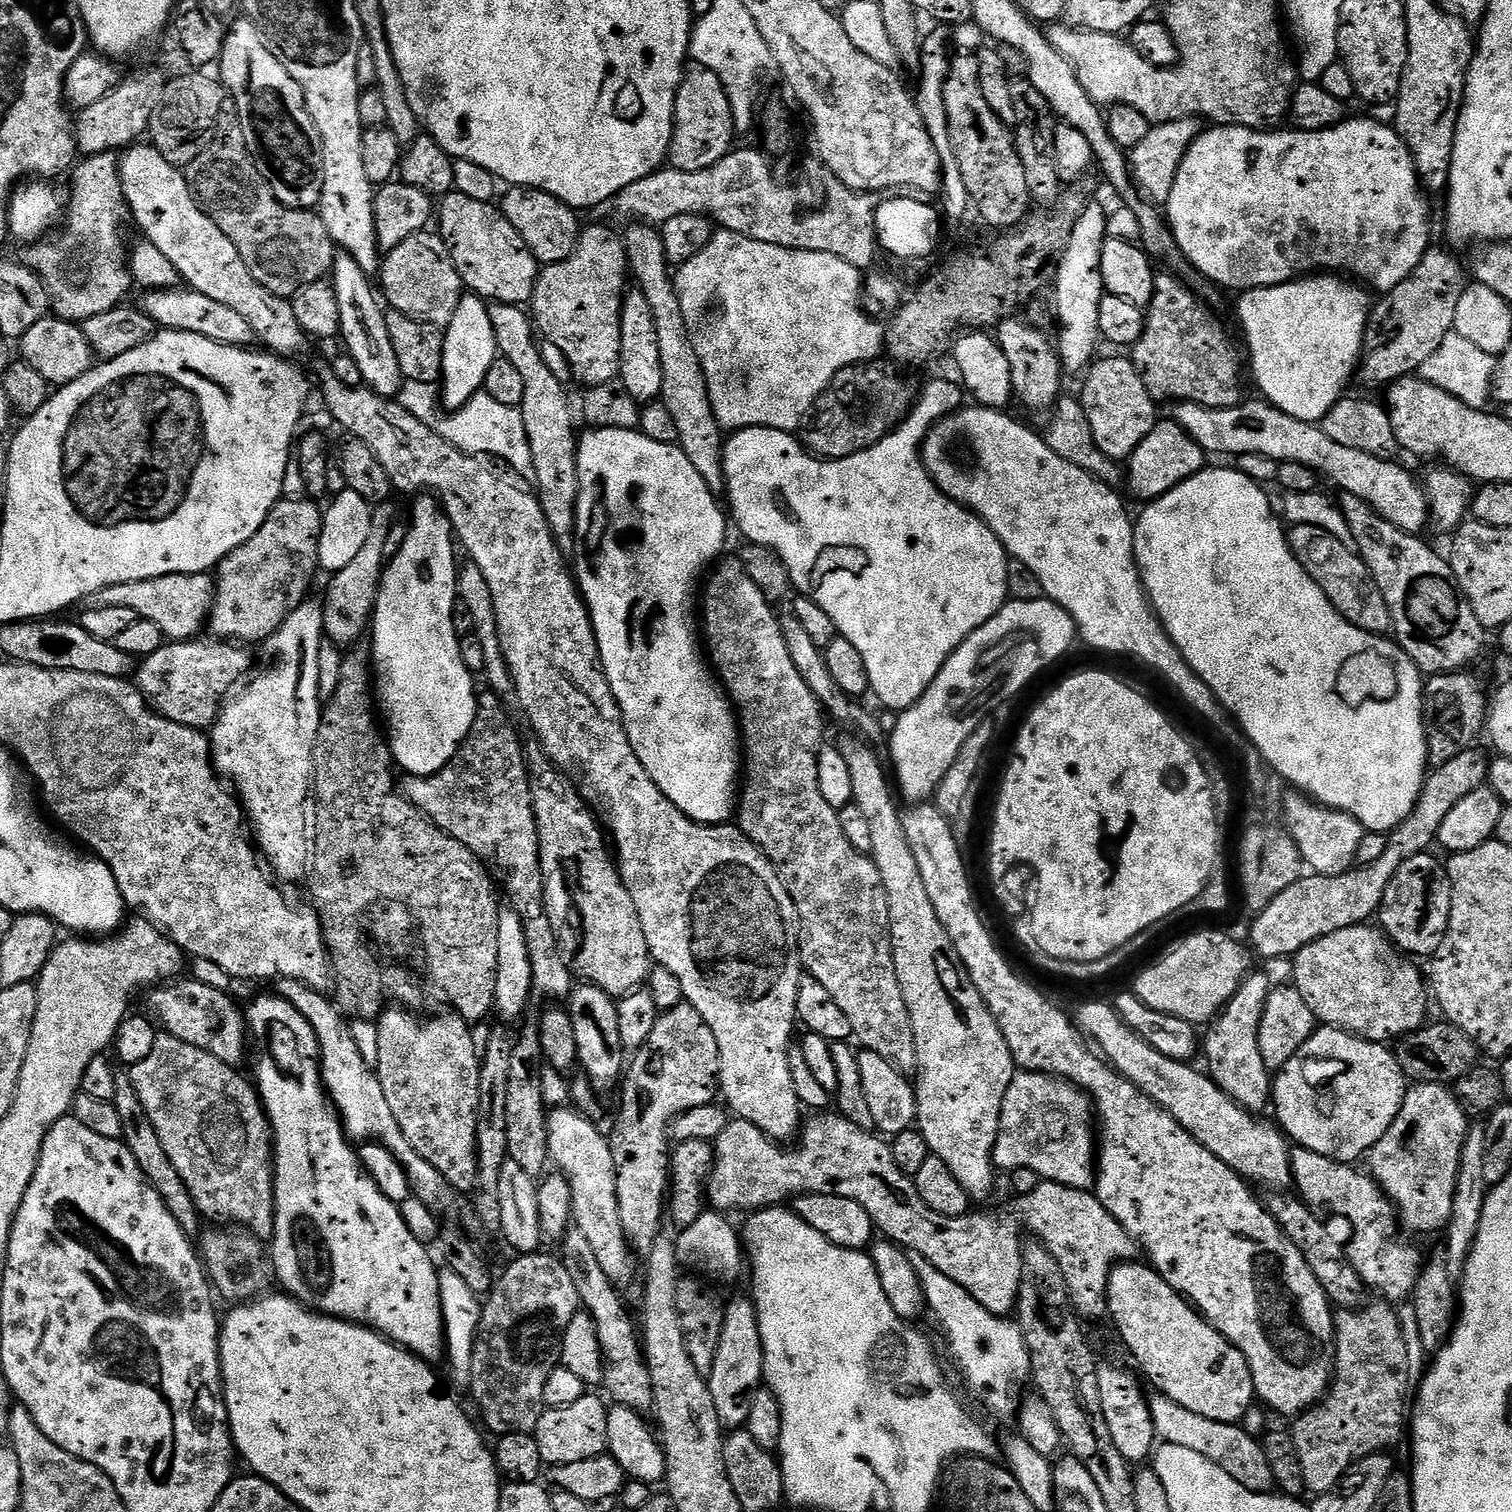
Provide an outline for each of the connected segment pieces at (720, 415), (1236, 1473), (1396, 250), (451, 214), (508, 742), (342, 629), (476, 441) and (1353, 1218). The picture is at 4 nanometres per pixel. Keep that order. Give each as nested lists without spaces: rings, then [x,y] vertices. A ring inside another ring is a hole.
[[[716,230],[713,231],[710,242],[701,252],[694,254],[694,258],[690,258],[675,269],[674,283],[678,306],[682,306],[682,318],[686,318],[690,342],[698,354],[698,358],[702,362],[702,370],[706,374],[712,412],[716,415],[721,429],[724,430],[773,428],[795,433],[796,427],[804,419],[806,419],[805,421],[809,419],[810,413],[817,407],[818,401],[829,391],[827,388],[831,386],[832,379],[835,381],[842,369],[850,368],[853,364],[875,361],[876,355],[879,352],[881,354],[886,344],[885,329],[882,324],[880,328],[879,322],[876,321],[879,319],[869,315],[862,303],[861,269],[850,266],[850,262],[846,262],[834,254],[822,254],[818,250],[794,250],[786,246],[774,246],[770,242],[758,242],[754,238],[746,238],[742,234]]]
[[[1159,1394],[1151,1397],[1150,1407],[1156,1435],[1163,1443],[1186,1446],[1186,1450],[1194,1450],[1194,1454],[1202,1454],[1202,1458],[1210,1458],[1210,1462],[1226,1470],[1234,1482],[1246,1486],[1246,1490],[1251,1492],[1268,1494],[1276,1488],[1276,1479],[1270,1470],[1270,1462],[1266,1462],[1263,1443],[1244,1431],[1240,1424],[1210,1422],[1210,1418],[1190,1414],[1190,1410]]]
[[[1348,118],[1342,124],[1335,124],[1333,128],[1317,132],[1257,130],[1238,128],[1233,124],[1212,126],[1209,129],[1209,132],[1208,129],[1201,131],[1200,137],[1193,142],[1190,150],[1186,150],[1186,158],[1182,158],[1182,166],[1178,166],[1178,174],[1174,178],[1174,190],[1170,190],[1170,198],[1166,205],[1168,226],[1172,229],[1172,236],[1180,248],[1181,257],[1185,261],[1189,260],[1206,279],[1213,280],[1214,283],[1221,284],[1224,288],[1245,290],[1289,284],[1301,279],[1305,274],[1349,272],[1349,277],[1363,282],[1369,289],[1377,288],[1380,294],[1386,294],[1394,290],[1394,286],[1406,282],[1410,274],[1414,274],[1418,262],[1422,262],[1422,258],[1433,243],[1432,224],[1428,221],[1428,204],[1424,201],[1426,192],[1416,172],[1412,152],[1404,144],[1403,138],[1396,133],[1395,127],[1388,125],[1387,128],[1386,125],[1379,124],[1376,120]]]
[[[453,190],[439,201],[438,224],[439,220],[438,235],[448,248],[461,285],[471,295],[485,302],[517,306],[531,301],[538,275],[536,259],[495,203],[474,202]]]
[[[495,694],[481,695],[478,700],[476,717],[468,737],[454,754],[454,758],[440,772],[433,776],[408,776],[403,781],[402,792],[419,812],[424,813],[437,828],[448,833],[462,846],[466,846],[477,861],[491,866],[496,863],[498,871],[504,875],[504,888],[508,891],[510,907],[524,921],[526,946],[532,963],[532,991],[536,996],[545,996],[548,1002],[571,997],[574,977],[562,962],[560,951],[554,938],[554,930],[544,911],[544,879],[540,869],[542,845],[536,833],[536,810],[532,806],[532,785],[526,759],[526,748],[520,745],[520,736],[504,709],[505,701]]]
[[[388,502],[375,505],[370,534],[366,542],[358,550],[358,555],[329,579],[332,581],[328,584],[328,593],[322,596],[324,635],[344,650],[348,650],[351,644],[358,643],[363,636],[365,639],[370,628],[372,613],[376,606],[376,594],[380,591],[382,565],[385,563],[382,548],[386,544],[386,538],[392,526],[398,520],[395,510],[390,505],[391,503]]]
[[[478,394],[466,402],[466,406],[441,415],[432,425],[433,432],[439,434],[446,442],[450,442],[458,450],[477,458],[497,456],[504,460],[520,476],[528,476],[530,472],[530,442],[526,438],[526,426],[522,422],[519,408],[502,406],[502,402],[494,402],[487,394]]]
[[[1296,1146],[1291,1149],[1292,1154],[1292,1183],[1298,1189],[1299,1195],[1303,1197],[1309,1208],[1321,1210],[1320,1208],[1329,1208],[1340,1220],[1348,1223],[1348,1228],[1352,1231],[1352,1237],[1346,1240],[1346,1259],[1352,1265],[1353,1270],[1360,1275],[1369,1289],[1373,1288],[1377,1292],[1377,1297],[1383,1298],[1388,1302],[1404,1302],[1412,1295],[1415,1290],[1415,1284],[1419,1280],[1422,1257],[1420,1252],[1412,1244],[1407,1244],[1404,1240],[1396,1237],[1396,1228],[1398,1229],[1398,1213],[1396,1205],[1385,1196],[1384,1192],[1378,1187],[1375,1180],[1367,1171],[1351,1164],[1340,1164],[1337,1160],[1322,1158],[1322,1154],[1314,1154],[1314,1150]]]

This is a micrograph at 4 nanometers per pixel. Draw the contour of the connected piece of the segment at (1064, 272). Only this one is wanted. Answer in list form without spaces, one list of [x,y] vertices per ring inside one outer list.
[[[1093,202],[1088,205],[1078,222],[1074,222],[1074,230],[1070,234],[1070,242],[1064,248],[1064,255],[1060,258],[1060,264],[1056,267],[1054,277],[1054,289],[1056,288],[1056,316],[1060,319],[1060,344],[1058,340],[1058,355],[1065,373],[1080,372],[1093,363],[1096,352],[1096,340],[1100,336],[1100,323],[1098,322],[1098,310],[1100,303],[1105,296],[1104,283],[1102,282],[1102,246],[1104,241],[1109,239],[1108,235],[1108,217],[1106,208],[1103,208],[1099,202]]]

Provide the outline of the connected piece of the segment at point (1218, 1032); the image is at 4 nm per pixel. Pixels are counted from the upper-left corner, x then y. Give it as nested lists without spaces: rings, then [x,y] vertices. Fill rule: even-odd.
[[[1253,971],[1251,974],[1245,976],[1244,981],[1241,982],[1241,984],[1238,986],[1238,990],[1232,995],[1230,998],[1230,1002],[1226,1005],[1224,1005],[1223,1008],[1220,1010],[1220,1015],[1216,1017],[1215,1020],[1212,1021],[1210,1027],[1207,1029],[1208,1037],[1203,1037],[1202,1040],[1202,1056],[1204,1052],[1204,1056],[1206,1059],[1208,1059],[1208,1068],[1206,1067],[1207,1075],[1212,1077],[1212,1081],[1222,1091],[1224,1091],[1228,1097],[1230,1097],[1231,1100],[1233,1100],[1234,1103],[1239,1104],[1240,1107],[1245,1108],[1247,1112],[1253,1113],[1253,1114],[1260,1114],[1263,1113],[1263,1108],[1266,1109],[1269,1107],[1270,1104],[1270,1097],[1272,1094],[1272,1080],[1270,1079],[1270,1070],[1264,1063],[1262,1062],[1262,1050],[1258,1046],[1258,1030],[1260,1029],[1260,1023],[1262,1022],[1262,1014],[1266,1010],[1266,1002],[1268,1001],[1268,994],[1270,991],[1270,983],[1268,984],[1268,976],[1264,972],[1256,972]]]

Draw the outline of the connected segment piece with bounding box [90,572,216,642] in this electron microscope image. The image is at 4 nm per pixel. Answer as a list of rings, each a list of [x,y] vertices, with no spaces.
[[[209,573],[198,574],[166,574],[162,578],[146,578],[138,582],[122,582],[114,586],[106,586],[101,592],[96,592],[90,598],[91,607],[129,608],[134,610],[142,620],[154,622],[158,630],[169,641],[183,642],[197,635],[212,611],[216,599],[216,582]]]

